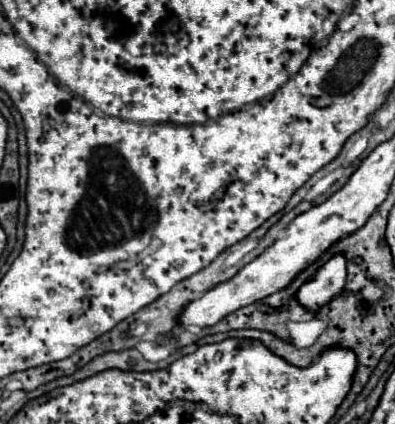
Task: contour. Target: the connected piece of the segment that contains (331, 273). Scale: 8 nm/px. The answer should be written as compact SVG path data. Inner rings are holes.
M334 254L326 264L322 264L296 292L296 300L306 310L320 310L336 294L344 290L346 282L346 258L344 254Z

